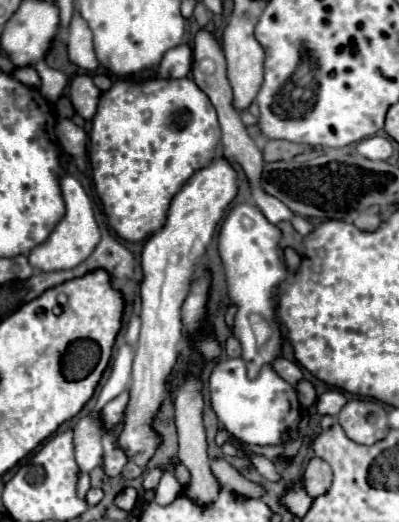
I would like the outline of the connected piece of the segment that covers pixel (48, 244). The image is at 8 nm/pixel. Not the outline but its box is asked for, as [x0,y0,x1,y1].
[30,175,100,271]

